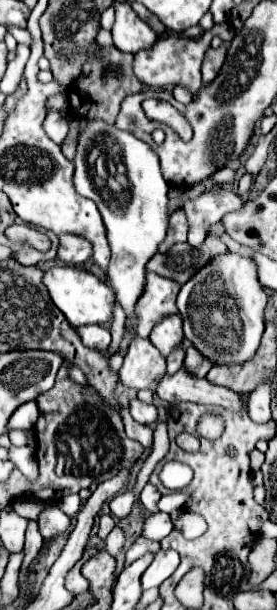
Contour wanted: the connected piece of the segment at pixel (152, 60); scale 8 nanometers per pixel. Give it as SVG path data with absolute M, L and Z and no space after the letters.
M228 22L216 24L211 30L205 31L199 39L187 39L187 37L161 37L155 41L155 45L147 51L139 51L133 61L133 73L135 77L155 89L165 89L165 87L175 87L175 85L185 85L193 95L203 87L201 83L201 61L203 55L211 43L214 36L219 36L224 42L230 43L235 36L234 30Z

